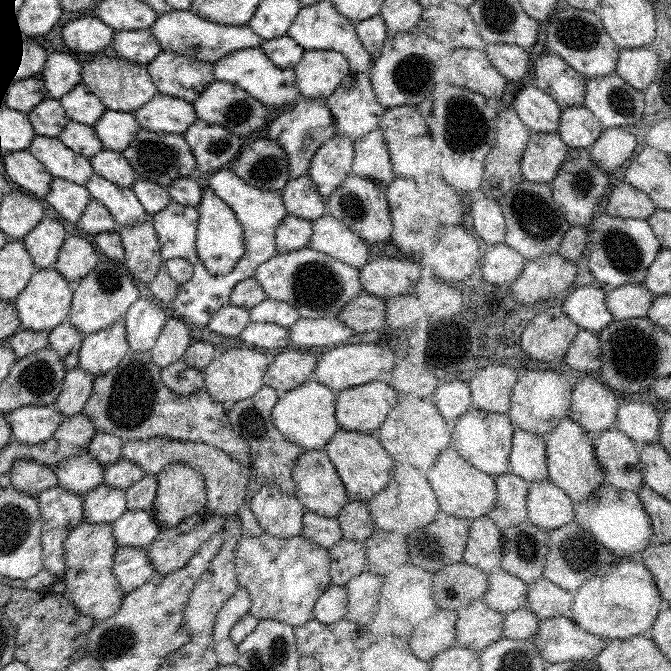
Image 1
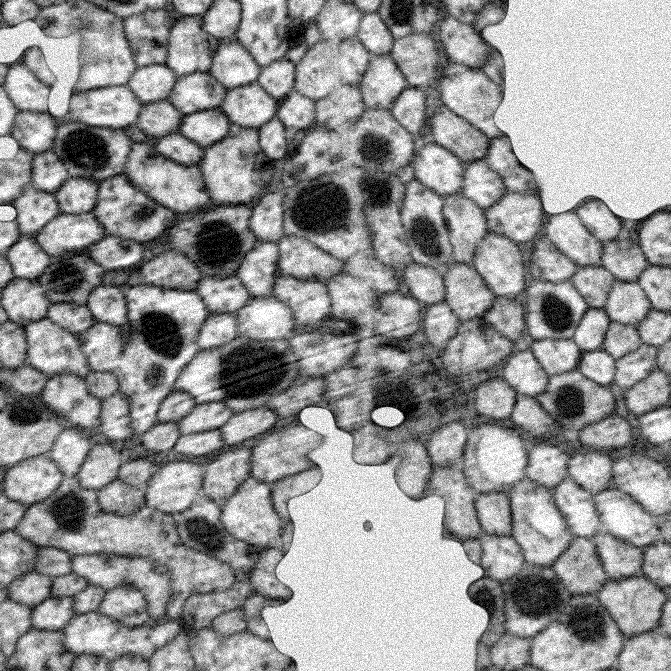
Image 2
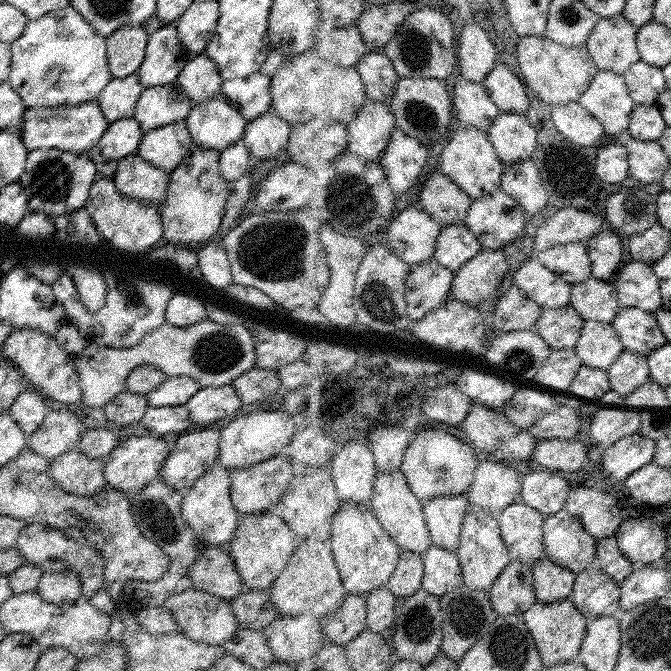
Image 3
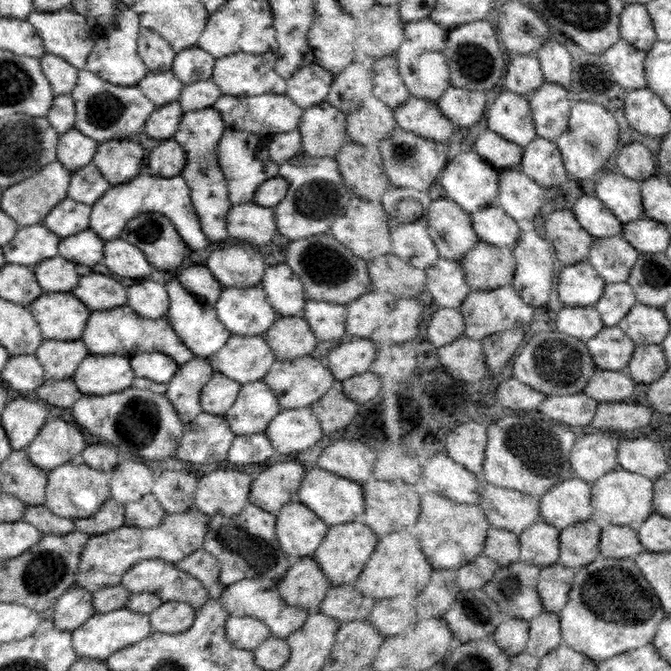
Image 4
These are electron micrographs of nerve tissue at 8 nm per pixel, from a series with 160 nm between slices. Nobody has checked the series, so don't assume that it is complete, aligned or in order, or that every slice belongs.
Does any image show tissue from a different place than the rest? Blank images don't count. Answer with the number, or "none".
none

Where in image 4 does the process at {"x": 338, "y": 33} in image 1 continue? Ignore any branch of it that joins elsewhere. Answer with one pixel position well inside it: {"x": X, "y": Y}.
{"x": 200, "y": 131}

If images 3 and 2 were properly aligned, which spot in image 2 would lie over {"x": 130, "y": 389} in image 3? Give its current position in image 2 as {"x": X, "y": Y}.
{"x": 161, "y": 426}

